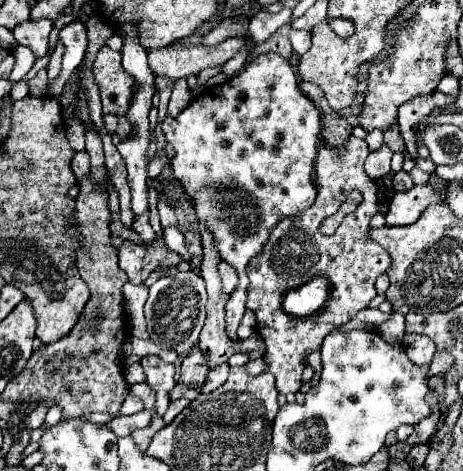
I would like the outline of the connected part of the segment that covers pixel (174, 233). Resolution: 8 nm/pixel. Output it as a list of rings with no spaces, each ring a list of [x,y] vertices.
[[[174,226],[164,228],[164,242],[166,242],[166,246],[168,246],[170,250],[178,252],[184,260],[192,260],[192,254],[188,252],[188,246],[186,246],[186,242],[184,242],[184,234],[182,234],[178,228],[174,228]]]

